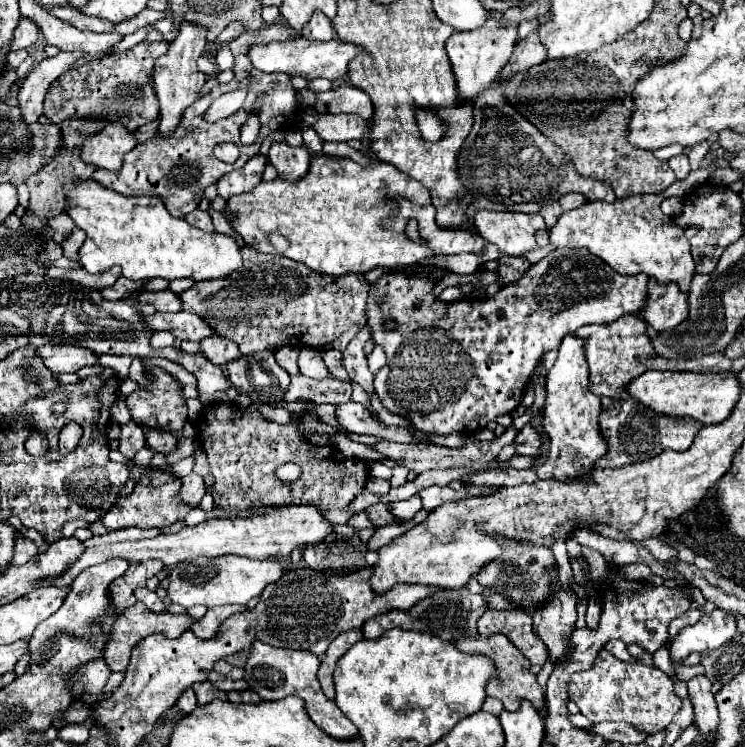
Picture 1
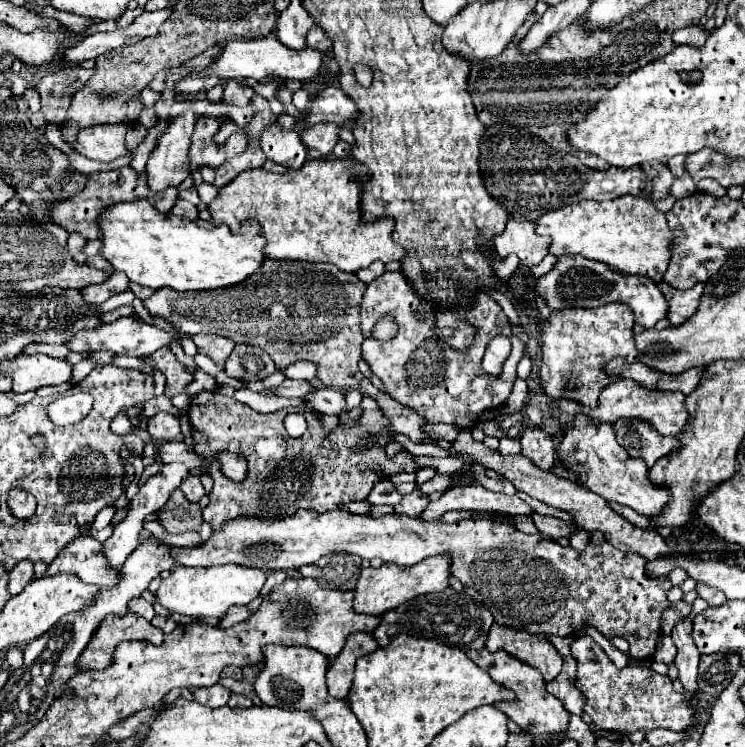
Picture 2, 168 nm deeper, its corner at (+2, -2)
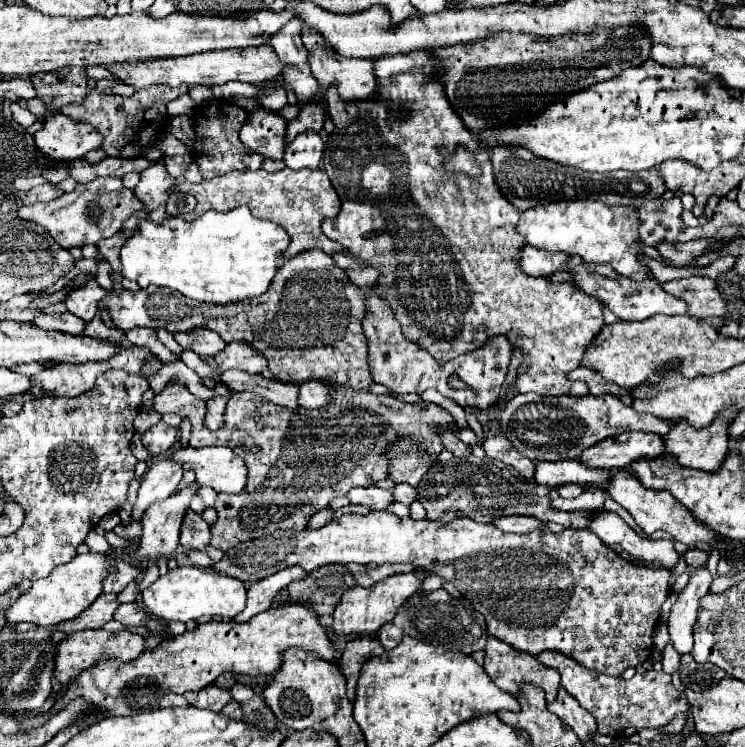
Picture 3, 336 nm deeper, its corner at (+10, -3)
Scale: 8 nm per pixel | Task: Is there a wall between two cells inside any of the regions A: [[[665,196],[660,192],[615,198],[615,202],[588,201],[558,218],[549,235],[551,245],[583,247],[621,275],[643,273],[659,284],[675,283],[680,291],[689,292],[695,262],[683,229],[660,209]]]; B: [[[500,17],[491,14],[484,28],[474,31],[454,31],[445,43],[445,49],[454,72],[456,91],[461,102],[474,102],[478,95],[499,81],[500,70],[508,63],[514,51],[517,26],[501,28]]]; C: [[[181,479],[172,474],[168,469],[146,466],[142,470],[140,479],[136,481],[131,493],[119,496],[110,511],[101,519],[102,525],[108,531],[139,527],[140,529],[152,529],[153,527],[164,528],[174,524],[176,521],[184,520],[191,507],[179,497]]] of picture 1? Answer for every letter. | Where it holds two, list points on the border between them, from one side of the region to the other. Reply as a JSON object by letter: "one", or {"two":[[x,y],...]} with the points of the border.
{"A":"one","B":"one","C":"one"}

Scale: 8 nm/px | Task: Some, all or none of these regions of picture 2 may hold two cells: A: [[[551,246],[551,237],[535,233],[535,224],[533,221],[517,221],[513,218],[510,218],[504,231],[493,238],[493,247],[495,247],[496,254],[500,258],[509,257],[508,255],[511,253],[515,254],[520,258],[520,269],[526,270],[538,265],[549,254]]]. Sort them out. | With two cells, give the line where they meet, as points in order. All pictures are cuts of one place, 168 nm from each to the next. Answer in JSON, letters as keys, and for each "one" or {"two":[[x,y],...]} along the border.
{"A":"one"}

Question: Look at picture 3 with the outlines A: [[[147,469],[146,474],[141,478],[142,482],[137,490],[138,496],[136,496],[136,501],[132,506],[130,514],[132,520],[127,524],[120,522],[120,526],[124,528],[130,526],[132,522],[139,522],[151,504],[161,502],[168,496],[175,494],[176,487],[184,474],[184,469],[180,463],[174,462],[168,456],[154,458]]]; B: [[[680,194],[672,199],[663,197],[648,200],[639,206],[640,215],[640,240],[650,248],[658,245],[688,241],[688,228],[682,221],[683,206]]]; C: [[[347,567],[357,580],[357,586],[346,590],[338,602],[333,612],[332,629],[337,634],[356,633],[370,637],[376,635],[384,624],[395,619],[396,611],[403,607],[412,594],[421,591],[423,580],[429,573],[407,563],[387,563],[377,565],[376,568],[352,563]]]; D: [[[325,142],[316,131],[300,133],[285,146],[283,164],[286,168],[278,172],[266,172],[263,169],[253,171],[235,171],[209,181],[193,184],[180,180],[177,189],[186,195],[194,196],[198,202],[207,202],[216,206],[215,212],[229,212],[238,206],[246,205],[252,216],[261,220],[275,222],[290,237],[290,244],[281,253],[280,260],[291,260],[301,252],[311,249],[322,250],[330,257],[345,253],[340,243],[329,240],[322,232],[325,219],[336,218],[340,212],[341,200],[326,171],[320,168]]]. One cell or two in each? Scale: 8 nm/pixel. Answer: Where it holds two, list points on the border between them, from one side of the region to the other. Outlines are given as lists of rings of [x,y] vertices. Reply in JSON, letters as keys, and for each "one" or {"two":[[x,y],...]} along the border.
{"A":"one","B":"one","C":{"two":[[415,569],[392,573],[372,585],[357,585]]},"D":{"two":[[286,167],[292,169],[319,168]]}}

